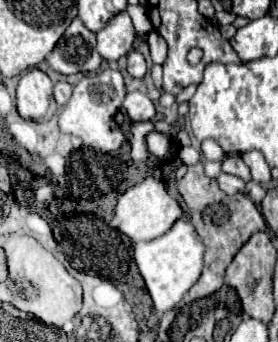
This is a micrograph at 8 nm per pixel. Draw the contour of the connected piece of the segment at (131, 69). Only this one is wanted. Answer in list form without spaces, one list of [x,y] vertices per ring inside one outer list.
[[[130,49],[130,53],[126,57],[128,57],[128,67],[126,67],[128,73],[132,77],[144,77],[144,73],[146,73],[146,61],[144,61],[142,53],[136,51],[136,49]]]

